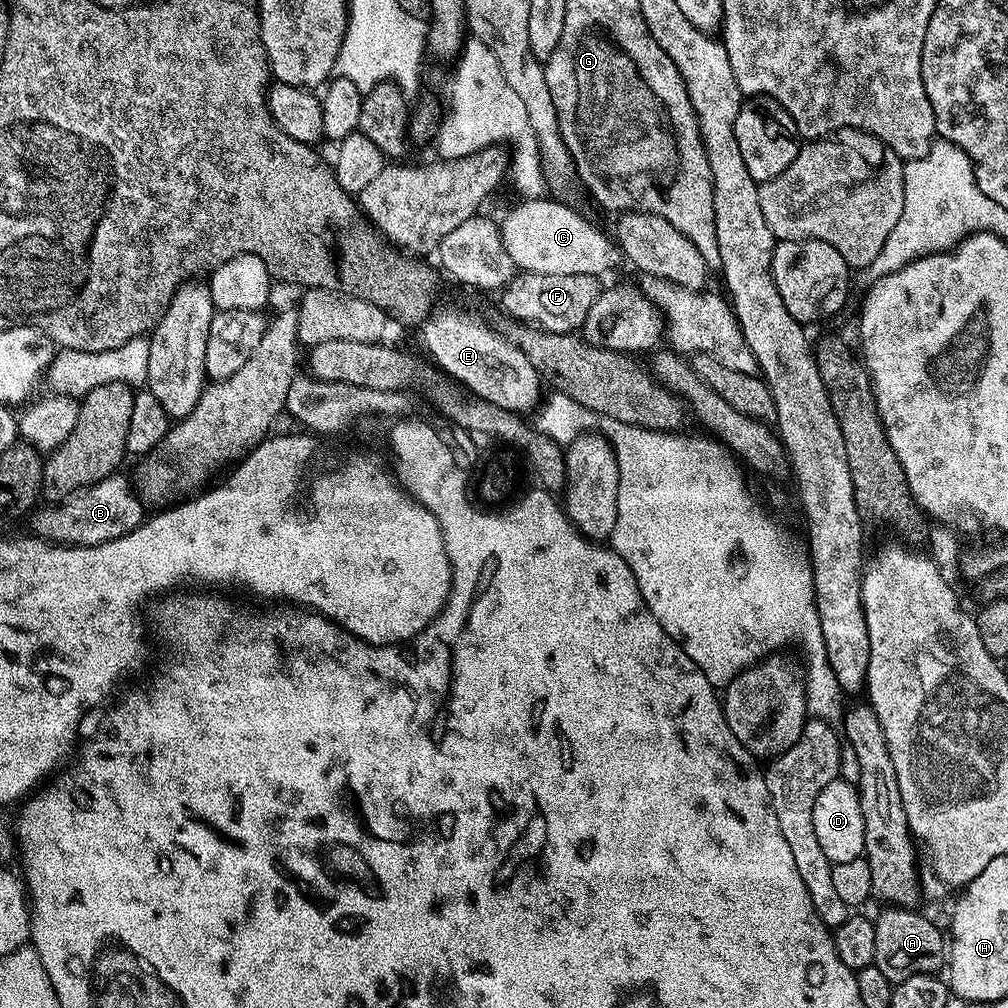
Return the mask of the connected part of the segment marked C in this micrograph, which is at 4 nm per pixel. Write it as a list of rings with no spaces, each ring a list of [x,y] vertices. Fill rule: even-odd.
[[[527,199],[499,225],[505,248],[521,273],[586,274],[600,278],[603,272],[621,263],[622,253],[609,237],[608,241],[568,205],[548,199]]]

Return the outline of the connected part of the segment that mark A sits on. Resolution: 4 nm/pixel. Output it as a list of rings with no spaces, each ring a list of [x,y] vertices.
[[[895,906],[883,910],[885,912],[874,920],[874,967],[882,970],[882,974],[886,974],[893,985],[902,983],[906,978],[939,973],[946,964],[946,936],[940,933],[939,926],[927,920],[920,910]]]

